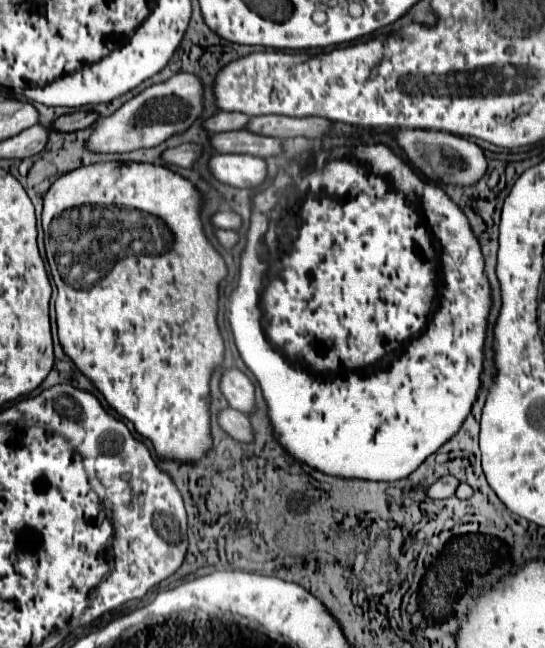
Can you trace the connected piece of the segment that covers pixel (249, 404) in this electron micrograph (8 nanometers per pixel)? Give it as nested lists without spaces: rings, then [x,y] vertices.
[[[236,368],[224,370],[220,378],[220,390],[234,410],[250,414],[254,410],[254,384]]]

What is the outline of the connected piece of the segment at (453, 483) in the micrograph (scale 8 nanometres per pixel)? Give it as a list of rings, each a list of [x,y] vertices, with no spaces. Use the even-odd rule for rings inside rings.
[[[442,476],[440,480],[436,480],[428,490],[426,496],[432,500],[442,500],[442,498],[450,498],[454,494],[458,486],[458,480],[454,476]]]

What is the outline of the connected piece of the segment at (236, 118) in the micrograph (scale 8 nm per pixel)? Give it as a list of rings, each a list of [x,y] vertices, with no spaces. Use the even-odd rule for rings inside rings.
[[[216,112],[214,116],[206,118],[202,122],[202,128],[206,132],[226,132],[226,130],[240,130],[244,124],[248,122],[248,116],[246,114],[240,114],[240,112]]]

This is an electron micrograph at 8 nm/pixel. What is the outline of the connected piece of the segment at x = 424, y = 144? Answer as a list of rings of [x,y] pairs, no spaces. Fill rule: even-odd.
[[[396,128],[394,132],[396,132],[398,146],[404,150],[404,158],[408,160],[408,164],[420,170],[432,182],[444,182],[444,184],[454,182],[460,186],[470,186],[476,180],[480,180],[482,174],[486,172],[486,156],[482,148],[470,140],[464,140],[450,132],[436,132],[436,130]]]

